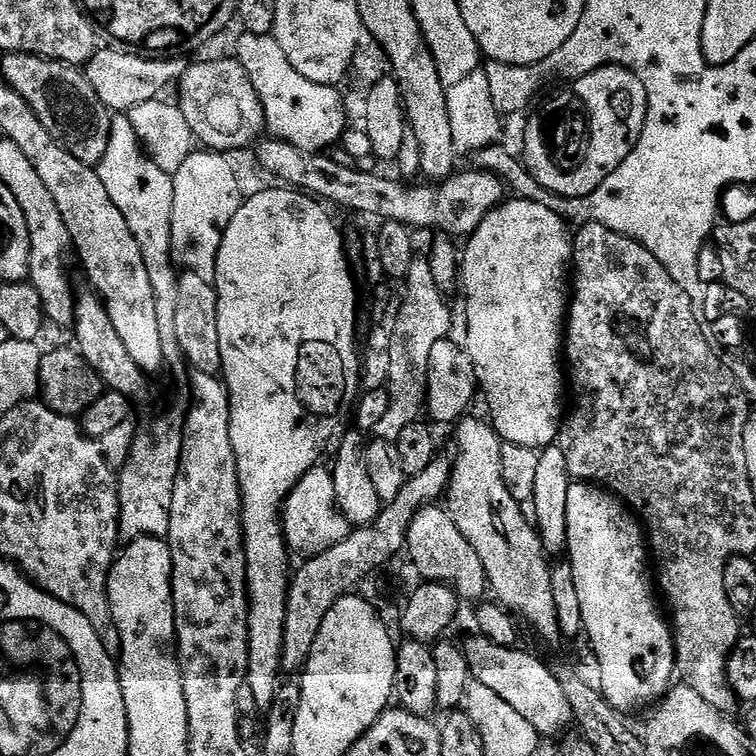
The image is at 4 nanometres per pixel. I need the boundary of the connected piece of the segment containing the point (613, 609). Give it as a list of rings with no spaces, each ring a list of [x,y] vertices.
[[[573,482],[570,494],[566,494],[566,530],[566,556],[574,570],[574,582],[578,585],[584,623],[583,635],[588,636],[592,643],[592,652],[596,655],[597,666],[600,667],[598,688],[610,706],[623,714],[629,714],[635,708],[647,709],[673,687],[677,670],[672,625],[662,608],[660,613],[660,608],[656,605],[654,580],[653,577],[652,580],[648,577],[650,548],[646,543],[645,529],[628,505],[620,497],[612,495],[608,489],[587,482]]]

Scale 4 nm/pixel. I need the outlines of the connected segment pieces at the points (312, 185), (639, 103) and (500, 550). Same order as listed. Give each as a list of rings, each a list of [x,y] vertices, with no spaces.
[[[261,139],[255,154],[268,171],[269,177],[276,179],[277,176],[280,179],[277,181],[313,198],[319,198],[329,205],[337,204],[340,208],[349,208],[350,211],[361,212],[364,216],[377,216],[380,222],[392,221],[412,230],[437,228],[440,231],[437,233],[447,234],[452,238],[471,237],[480,223],[506,199],[505,182],[492,172],[460,170],[447,180],[423,182],[417,188],[407,188],[406,185],[399,184],[404,183],[399,179],[387,180],[384,176],[363,172],[360,166],[340,166],[328,154],[300,152],[280,139]]]
[[[605,64],[589,70],[574,82],[574,95],[584,104],[588,113],[588,133],[590,134],[590,150],[586,150],[586,162],[574,170],[573,176],[564,176],[560,180],[546,178],[542,181],[547,191],[552,191],[559,199],[571,200],[582,198],[586,194],[594,194],[626,158],[640,145],[640,135],[644,123],[648,120],[648,95],[646,86],[642,86],[639,78],[619,64]]]
[[[465,418],[455,425],[454,431],[456,431],[456,452],[454,451],[452,477],[446,493],[446,501],[448,500],[446,511],[450,514],[454,526],[462,530],[462,538],[466,538],[478,554],[484,573],[487,575],[489,587],[497,596],[495,599],[505,609],[510,608],[508,610],[517,617],[520,615],[532,623],[539,636],[548,643],[560,642],[562,637],[558,626],[554,592],[551,589],[550,560],[544,550],[539,531],[526,523],[520,504],[511,497],[506,488],[506,482],[503,481],[501,450],[503,441],[497,435],[496,429],[485,419],[482,421]]]

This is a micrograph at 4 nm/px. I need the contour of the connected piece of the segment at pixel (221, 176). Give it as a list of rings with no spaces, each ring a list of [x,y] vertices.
[[[194,150],[172,176],[171,256],[174,264],[215,283],[218,250],[225,230],[241,208],[244,197],[223,153]]]

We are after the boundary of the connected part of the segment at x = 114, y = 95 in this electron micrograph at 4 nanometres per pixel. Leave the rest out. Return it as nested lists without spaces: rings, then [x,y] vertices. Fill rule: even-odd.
[[[112,46],[101,47],[86,65],[86,75],[94,94],[113,113],[129,113],[132,108],[150,102],[161,95],[167,84],[175,85],[186,64],[180,58],[150,60],[147,55],[132,50],[117,50]]]

